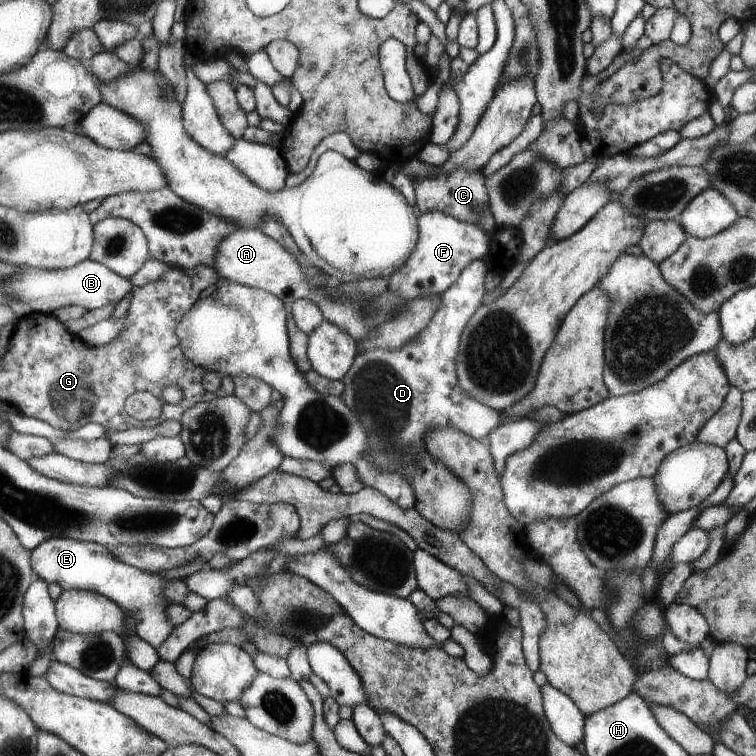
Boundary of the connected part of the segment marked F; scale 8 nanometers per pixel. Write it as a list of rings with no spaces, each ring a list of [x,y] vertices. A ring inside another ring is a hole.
[[[428,211],[419,218],[419,240],[405,265],[388,279],[388,289],[411,301],[423,295],[444,294],[457,282],[466,266],[489,254],[491,236],[480,226],[465,223],[444,211]]]

